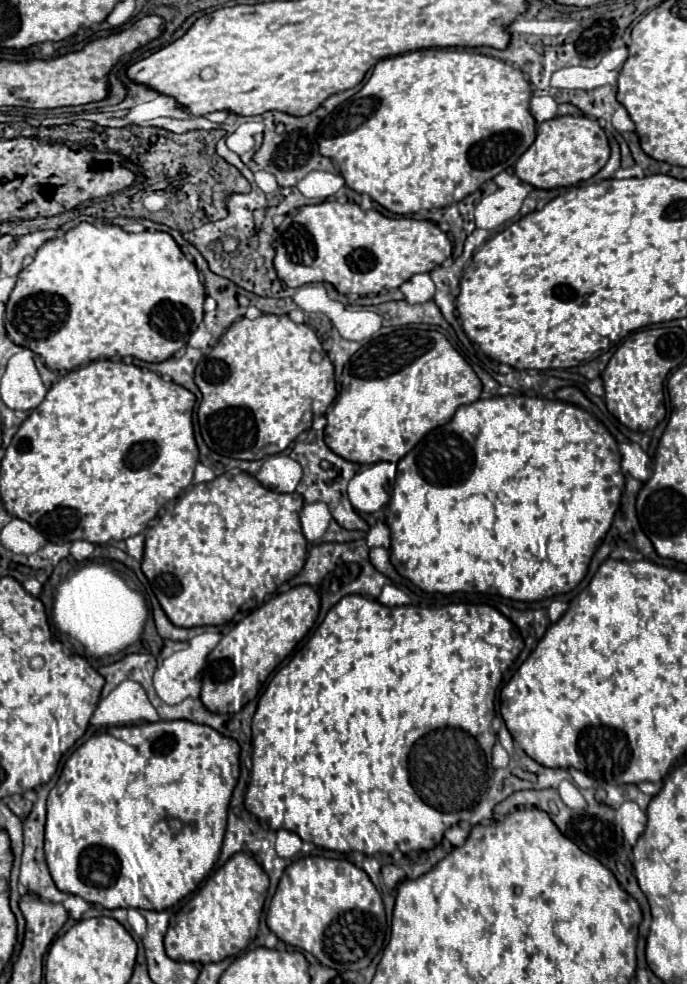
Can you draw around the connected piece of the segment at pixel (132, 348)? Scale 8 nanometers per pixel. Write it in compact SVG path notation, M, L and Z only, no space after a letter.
M80 222L76 228L68 230L62 238L54 238L48 240L34 256L34 262L28 264L20 274L18 274L18 282L10 294L10 300L6 304L6 332L12 338L14 344L30 348L34 354L38 354L44 364L50 370L74 370L82 364L100 360L100 358L124 358L124 356L134 356L138 360L144 362L164 362L168 358L172 358L178 350L182 350L188 344L188 338L192 336L192 332L202 324L202 316L204 316L204 298L206 298L206 290L204 284L200 282L200 274L196 270L196 266L186 260L186 256L182 254L182 250L178 248L178 244L174 242L174 238L166 232L140 232L140 234L128 234L124 230L120 230L114 224L106 224L106 226L96 226L90 222Z

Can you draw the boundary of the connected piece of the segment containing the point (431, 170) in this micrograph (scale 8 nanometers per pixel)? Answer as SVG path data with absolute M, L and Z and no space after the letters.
M428 48L428 50L416 50L416 52L384 58L374 66L374 72L368 78L368 82L352 98L348 98L344 104L334 108L334 112L330 112L320 122L320 126L318 126L320 154L330 158L340 168L340 174L346 180L348 188L352 188L358 194L368 194L374 202L378 202L380 206L384 206L392 214L404 216L404 214L414 214L418 210L446 208L450 204L460 202L468 194L476 192L486 180L492 180L500 172L512 168L518 162L518 158L532 146L532 140L536 138L536 122L528 110L530 96L532 96L530 84L524 80L524 74L518 68L514 68L502 60L482 56L482 54L470 54L466 50Z

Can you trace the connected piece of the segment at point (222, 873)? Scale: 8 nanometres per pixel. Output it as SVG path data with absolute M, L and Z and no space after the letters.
M240 852L240 856L232 856L232 860L228 860L228 864L218 868L214 876L206 880L206 884L184 904L184 908L170 922L168 932L164 936L166 954L176 962L200 962L200 964L222 962L228 956L238 956L258 934L266 894L268 894L268 876L262 870L262 866L252 856L244 856L244 852Z

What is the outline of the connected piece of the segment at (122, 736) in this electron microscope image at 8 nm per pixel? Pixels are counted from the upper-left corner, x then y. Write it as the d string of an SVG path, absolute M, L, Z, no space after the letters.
M174 720L174 722L154 722L154 724L138 724L138 726L112 726L106 728L92 738L88 738L82 746L78 746L72 756L66 760L62 774L56 782L56 786L50 790L48 796L48 820L46 820L46 842L44 842L44 852L46 852L46 862L50 868L50 874L54 882L58 884L60 892L74 894L84 898L90 904L104 906L108 910L116 908L138 908L138 910L166 910L174 906L178 900L186 898L192 894L200 882L208 876L208 872L214 868L222 840L224 840L224 830L226 830L226 816L228 816L228 804L232 790L238 782L238 754L240 748L236 740L226 738L212 730L210 726L186 722L186 720Z

